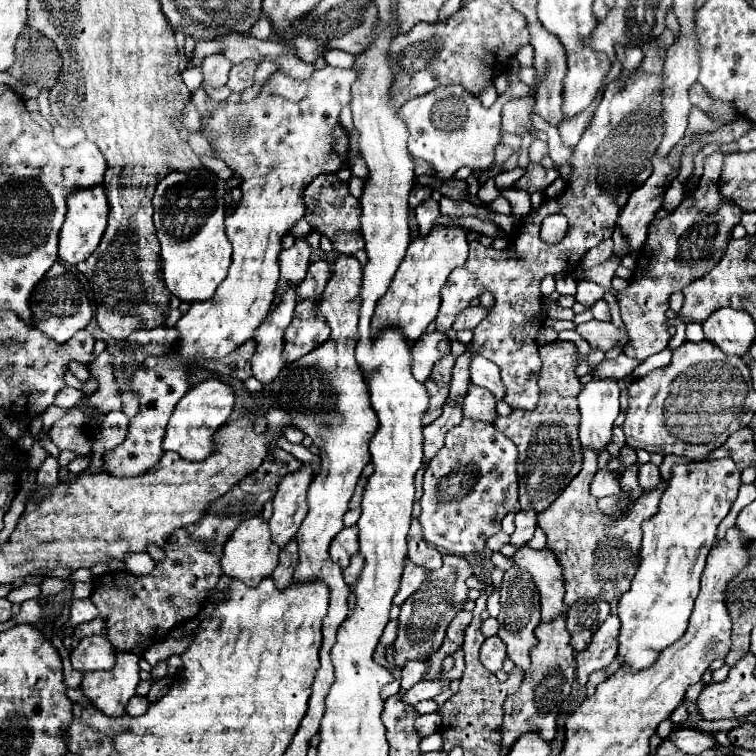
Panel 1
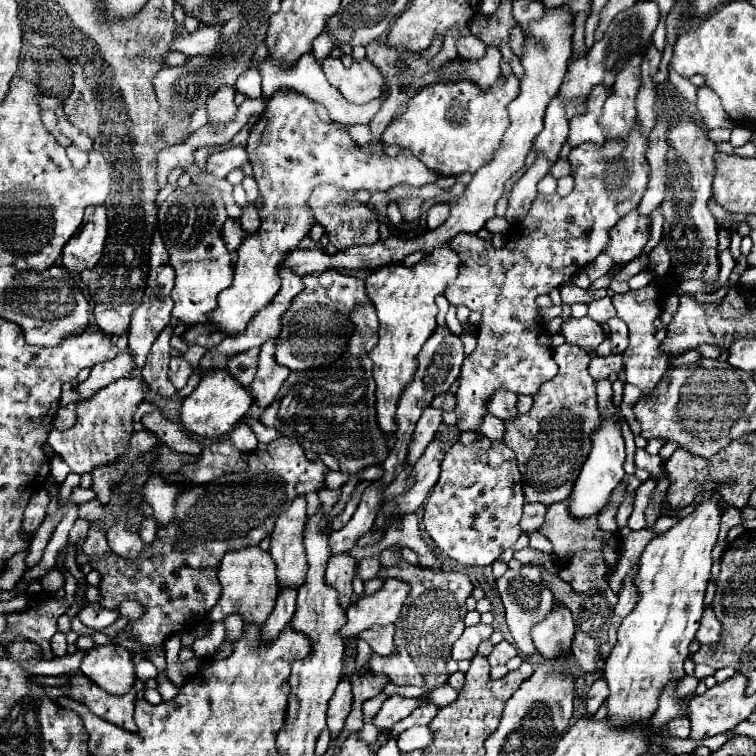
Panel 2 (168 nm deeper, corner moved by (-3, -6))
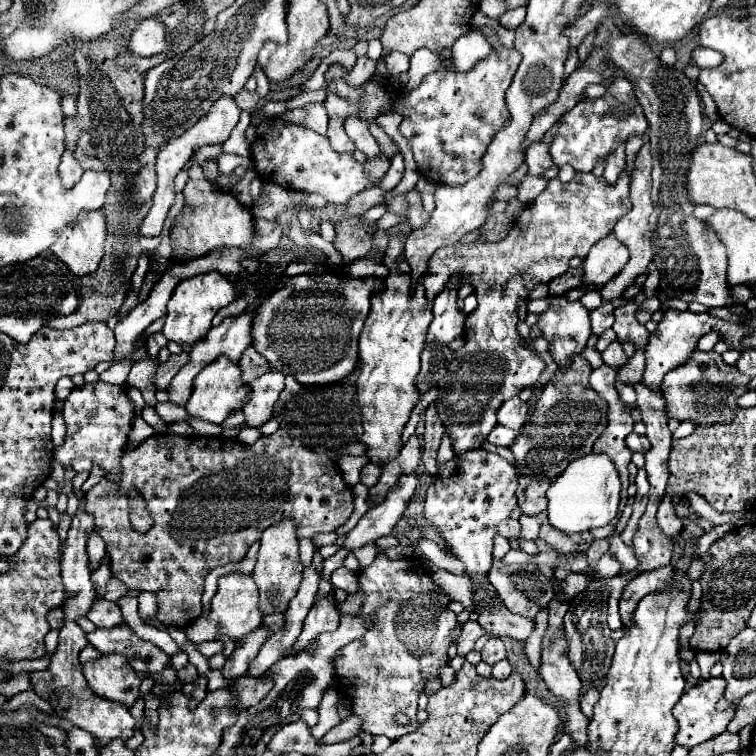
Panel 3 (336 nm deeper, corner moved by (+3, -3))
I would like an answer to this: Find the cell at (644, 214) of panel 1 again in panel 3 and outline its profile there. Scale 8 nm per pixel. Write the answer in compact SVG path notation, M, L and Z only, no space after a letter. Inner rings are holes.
M608 234L596 242L584 258L584 280L582 286L602 286L612 280L628 262L628 248L614 236Z

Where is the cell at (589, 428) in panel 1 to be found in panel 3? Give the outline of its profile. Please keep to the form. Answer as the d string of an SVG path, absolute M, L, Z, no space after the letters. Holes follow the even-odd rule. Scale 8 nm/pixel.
M588 454L574 460L548 488L548 522L562 534L580 534L610 524L618 514L620 478L606 454Z

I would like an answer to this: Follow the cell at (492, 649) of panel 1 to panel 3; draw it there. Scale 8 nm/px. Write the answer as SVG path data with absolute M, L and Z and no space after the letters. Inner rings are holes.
M488 638L488 642L484 644L482 648L482 660L490 666L494 666L498 660L506 658L506 646L504 646L504 640L502 638Z

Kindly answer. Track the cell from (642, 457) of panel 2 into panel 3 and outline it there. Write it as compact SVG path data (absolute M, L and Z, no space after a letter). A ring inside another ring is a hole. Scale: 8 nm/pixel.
M632 432L632 434L626 436L626 444L628 444L628 448L630 448L632 452L642 452L642 454L646 454L648 448L650 448L646 436L640 436L640 434L636 434L636 432Z

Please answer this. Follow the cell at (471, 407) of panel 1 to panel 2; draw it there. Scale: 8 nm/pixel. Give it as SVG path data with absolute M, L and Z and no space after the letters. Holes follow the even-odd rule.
M486 413L484 419L482 419L482 423L478 425L476 433L486 435L488 439L494 439L494 441L502 441L502 435L504 435L504 421L498 419L498 417L494 417L494 415L490 415L490 413Z

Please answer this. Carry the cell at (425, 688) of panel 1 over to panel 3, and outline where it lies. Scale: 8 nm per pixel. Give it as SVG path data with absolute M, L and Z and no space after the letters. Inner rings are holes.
M352 714L352 716L348 716L346 720L342 720L338 726L334 726L328 734L324 734L324 736L318 740L318 744L324 746L324 744L334 744L334 742L350 740L350 738L354 738L354 736L358 734L360 726L362 726L362 720Z

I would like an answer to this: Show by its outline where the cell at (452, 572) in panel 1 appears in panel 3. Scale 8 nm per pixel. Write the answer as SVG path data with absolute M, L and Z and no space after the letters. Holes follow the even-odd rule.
M378 554L368 568L360 570L360 590L366 598L358 616L374 614L376 618L360 640L346 644L336 656L338 694L352 700L352 714L360 716L364 732L384 734L390 740L418 728L418 692L446 664L448 636L458 626L456 614L446 608L450 598L430 580L424 566L412 564L412 560L418 558L390 560L386 554ZM396 712L408 714L412 724L396 726Z

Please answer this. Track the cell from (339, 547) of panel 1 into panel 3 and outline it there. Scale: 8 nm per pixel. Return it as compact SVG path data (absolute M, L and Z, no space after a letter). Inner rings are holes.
M328 596L322 598L322 600L318 600L310 608L310 612L308 612L308 616L304 620L302 634L292 644L292 648L286 650L286 654L298 654L300 650L304 650L322 632L332 632L338 622L340 622L340 618L338 618L338 612L336 612L336 602L334 600L330 602Z

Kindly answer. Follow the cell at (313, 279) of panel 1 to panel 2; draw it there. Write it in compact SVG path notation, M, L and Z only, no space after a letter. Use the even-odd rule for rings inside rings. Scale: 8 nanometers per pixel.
M342 271L304 275L304 291L282 315L282 331L276 337L276 361L292 371L332 365L346 351L348 337L354 331L348 313L358 303L368 303L362 279Z

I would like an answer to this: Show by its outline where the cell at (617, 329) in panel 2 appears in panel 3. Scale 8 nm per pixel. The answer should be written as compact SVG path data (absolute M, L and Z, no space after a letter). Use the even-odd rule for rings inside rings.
M616 340L616 342L612 342L604 352L602 352L602 358L604 358L604 364L608 364L610 368L620 368L620 366L624 366L630 358L624 354L624 350L622 350L622 344Z

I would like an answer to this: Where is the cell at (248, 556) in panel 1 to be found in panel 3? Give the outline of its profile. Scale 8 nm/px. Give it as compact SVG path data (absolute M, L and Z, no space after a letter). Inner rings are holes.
M230 574L230 576L222 576L218 580L218 592L212 598L210 614L206 618L198 618L186 626L186 638L192 644L212 642L220 636L238 640L238 638L246 636L248 632L254 632L260 626L260 622L262 622L262 614L258 610L258 588L254 584L254 578L246 576L246 574Z

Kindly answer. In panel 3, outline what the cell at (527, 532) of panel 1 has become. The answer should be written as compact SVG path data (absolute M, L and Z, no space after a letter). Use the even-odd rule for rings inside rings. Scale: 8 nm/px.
M520 476L518 480L518 506L522 508L524 514L532 516L532 514L540 514L546 510L548 506L548 498L546 498L546 490L550 488L550 480L544 478L534 478L534 476Z

